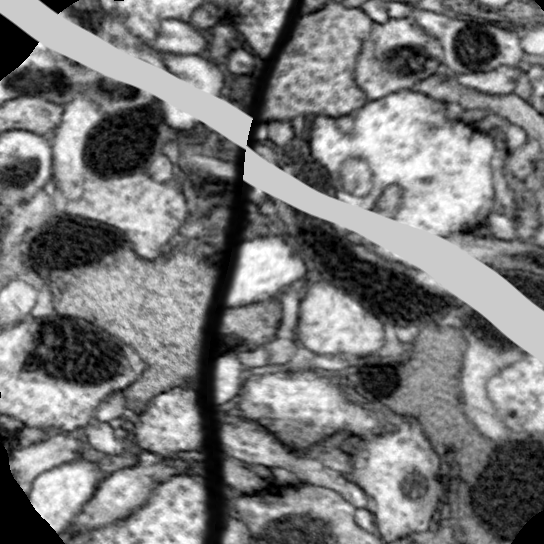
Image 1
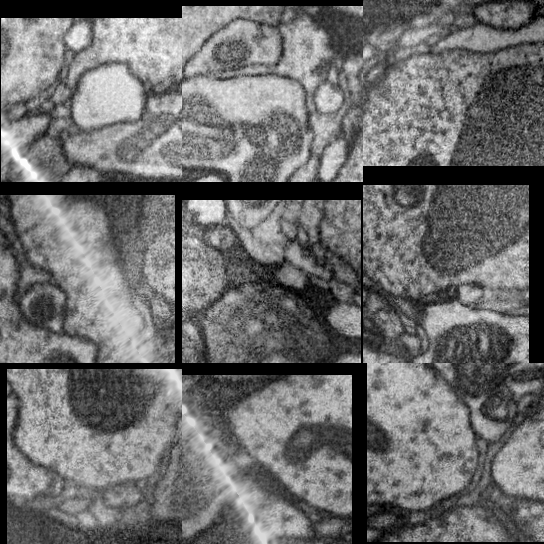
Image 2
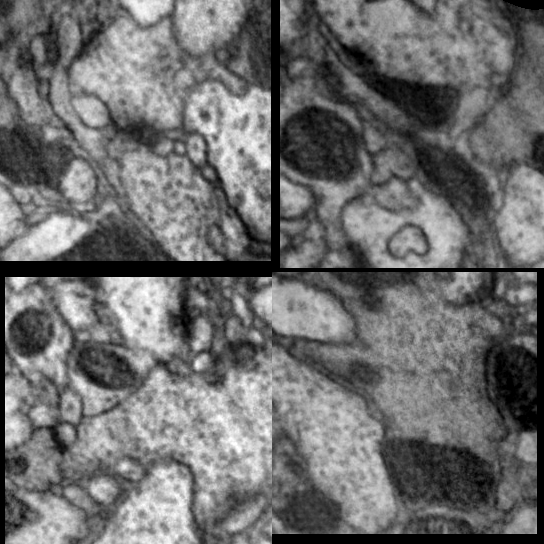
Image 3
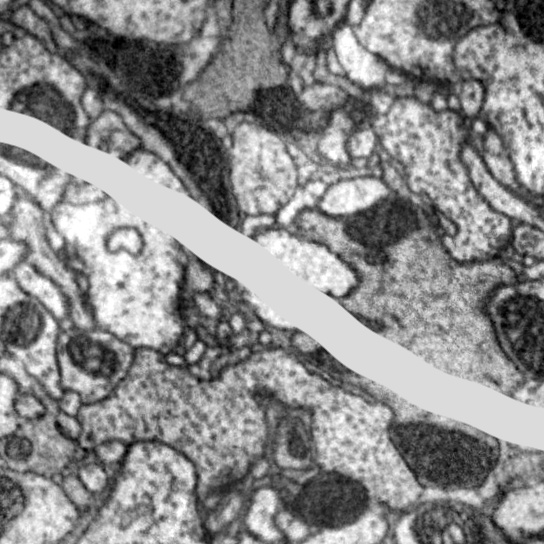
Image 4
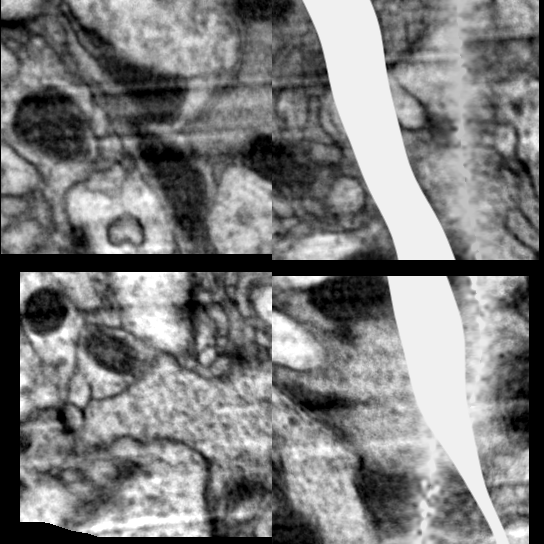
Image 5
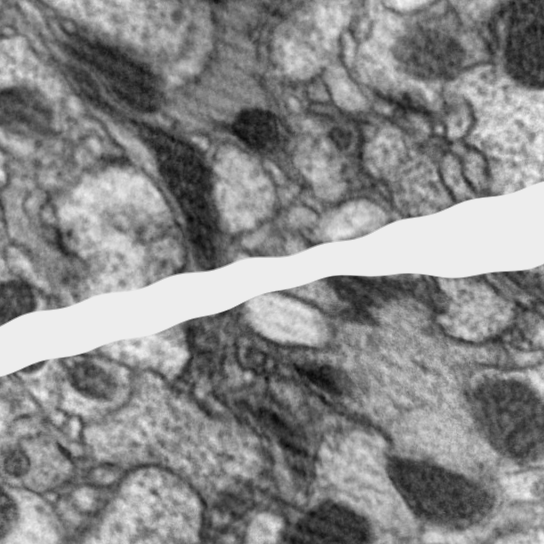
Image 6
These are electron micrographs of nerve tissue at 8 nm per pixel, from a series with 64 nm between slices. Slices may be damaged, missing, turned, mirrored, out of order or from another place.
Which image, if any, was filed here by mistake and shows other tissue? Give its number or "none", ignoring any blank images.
2

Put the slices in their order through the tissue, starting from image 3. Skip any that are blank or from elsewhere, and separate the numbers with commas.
3, 5, 4, 6, 1

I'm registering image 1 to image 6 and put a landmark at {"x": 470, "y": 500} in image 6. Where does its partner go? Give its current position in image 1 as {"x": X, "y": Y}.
{"x": 41, "y": 257}

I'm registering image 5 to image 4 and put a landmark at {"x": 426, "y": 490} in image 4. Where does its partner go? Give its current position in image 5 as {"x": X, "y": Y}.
{"x": 388, "y": 536}

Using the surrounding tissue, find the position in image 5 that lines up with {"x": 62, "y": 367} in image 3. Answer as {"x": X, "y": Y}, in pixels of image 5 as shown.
{"x": 74, "y": 348}

